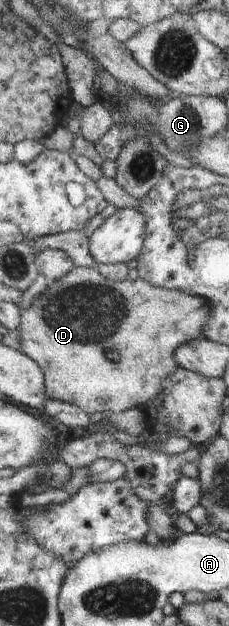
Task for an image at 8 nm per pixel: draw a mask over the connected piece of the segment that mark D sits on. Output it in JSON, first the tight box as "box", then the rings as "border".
{"box":[19,267,209,415],"border":[[[75,267],[67,276],[54,280],[48,286],[48,289],[40,294],[28,307],[22,310],[22,321],[19,325],[19,342],[21,343],[21,351],[29,355],[44,370],[46,382],[46,395],[48,399],[59,399],[79,408],[82,408],[90,415],[95,413],[112,413],[127,412],[129,409],[144,409],[154,398],[160,393],[162,382],[168,377],[178,366],[175,360],[175,352],[181,343],[192,341],[193,339],[203,336],[202,330],[209,316],[208,303],[199,296],[191,296],[181,292],[180,290],[167,290],[153,286],[152,282],[139,277],[136,281],[127,279],[126,281],[112,281],[105,278],[97,268]]]}

